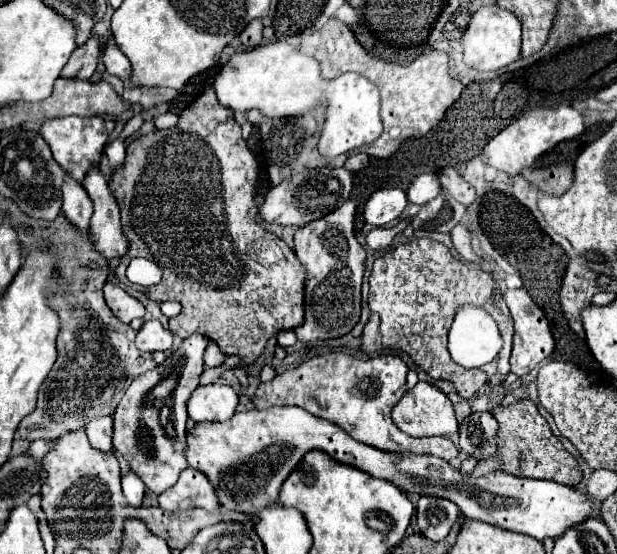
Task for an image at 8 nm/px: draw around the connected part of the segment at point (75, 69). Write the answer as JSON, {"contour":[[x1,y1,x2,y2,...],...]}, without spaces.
{"contour":[[91,34,89,40,73,52,73,56,69,58,69,64,65,64,61,76,65,76,65,78,81,78,81,80,91,78,95,68,97,68,101,52,103,52,103,48,101,48,99,36]]}

